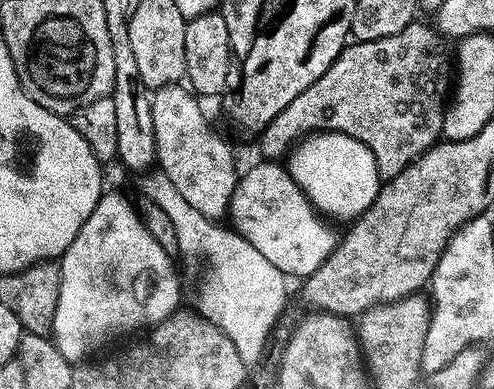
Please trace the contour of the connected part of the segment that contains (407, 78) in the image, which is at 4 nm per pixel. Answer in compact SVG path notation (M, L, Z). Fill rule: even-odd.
M415 21L400 29L398 35L376 41L354 41L343 47L330 68L262 128L262 140L258 143L261 158L281 160L303 137L315 132L339 131L358 138L372 151L383 180L395 179L405 167L443 138L446 108L452 95L452 51L446 48L447 40L431 24L430 27Z

